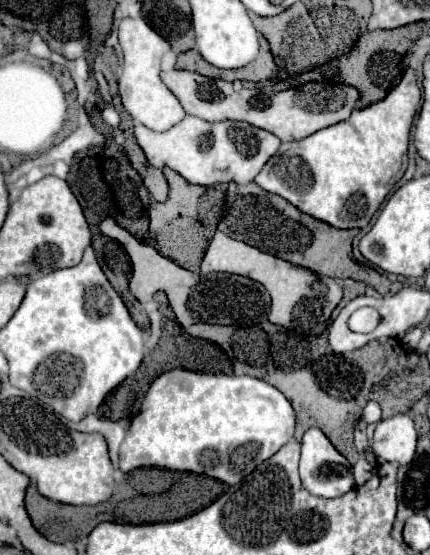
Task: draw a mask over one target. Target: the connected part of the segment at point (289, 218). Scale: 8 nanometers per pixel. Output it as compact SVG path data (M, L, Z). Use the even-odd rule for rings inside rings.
M249 182L245 186L231 184L227 192L227 206L223 212L223 218L219 222L219 230L227 236L241 240L249 246L255 246L263 252L269 252L281 260L293 262L297 266L305 266L317 274L325 274L331 278L353 278L361 280L365 284L375 286L381 294L385 294L389 288L389 280L381 274L373 274L367 278L367 272L361 270L361 266L353 260L351 254L351 240L355 236L353 230L339 230L329 226L327 222L321 222L293 204L289 204L285 198L265 192L255 182Z

